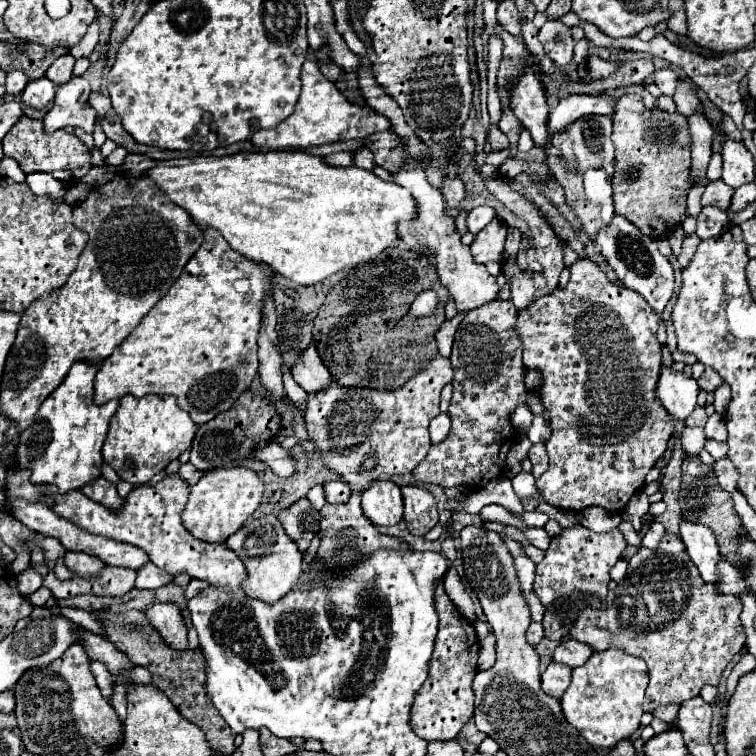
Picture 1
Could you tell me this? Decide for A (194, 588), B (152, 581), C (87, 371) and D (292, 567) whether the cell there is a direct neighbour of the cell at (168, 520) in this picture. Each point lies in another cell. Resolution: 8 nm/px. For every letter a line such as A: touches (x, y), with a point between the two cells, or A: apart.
A: touches (202, 579)
B: touches (161, 568)
C: touches (62, 492)
D: touches (239, 559)

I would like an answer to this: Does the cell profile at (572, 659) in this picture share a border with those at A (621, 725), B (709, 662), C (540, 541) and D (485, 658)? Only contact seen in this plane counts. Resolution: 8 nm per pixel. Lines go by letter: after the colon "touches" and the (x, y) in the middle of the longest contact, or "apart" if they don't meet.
A: touches (585, 662)
B: touches (582, 642)
C: apart
D: apart

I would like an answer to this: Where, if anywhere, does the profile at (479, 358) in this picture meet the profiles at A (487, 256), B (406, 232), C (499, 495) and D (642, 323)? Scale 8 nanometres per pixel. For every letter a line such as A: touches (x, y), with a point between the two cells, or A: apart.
A: apart
B: touches (482, 305)
C: touches (489, 481)
D: touches (520, 341)

